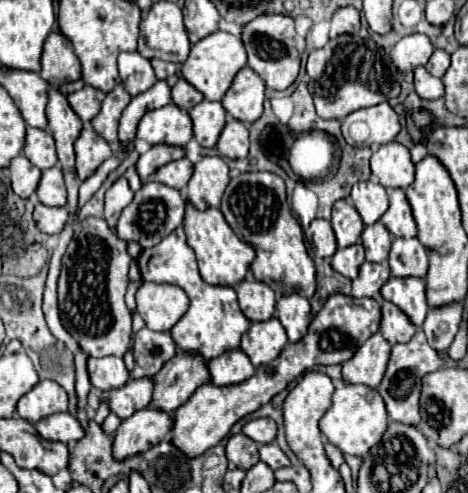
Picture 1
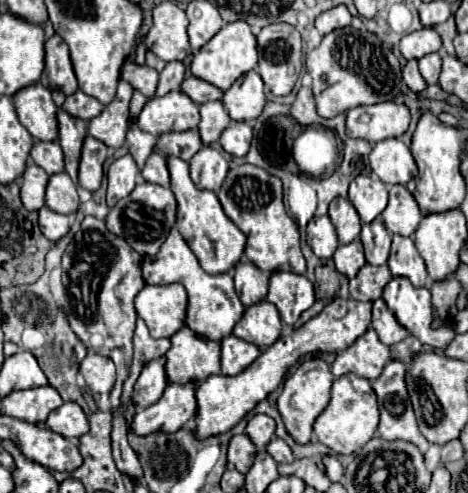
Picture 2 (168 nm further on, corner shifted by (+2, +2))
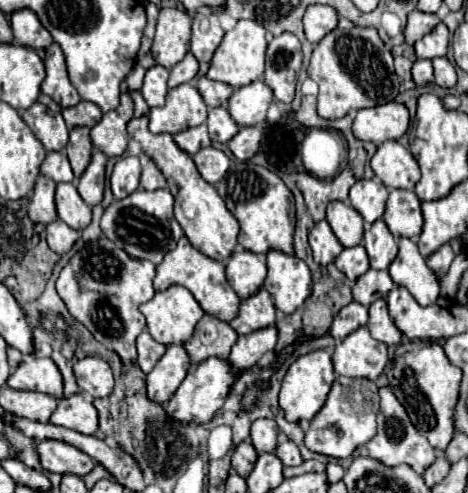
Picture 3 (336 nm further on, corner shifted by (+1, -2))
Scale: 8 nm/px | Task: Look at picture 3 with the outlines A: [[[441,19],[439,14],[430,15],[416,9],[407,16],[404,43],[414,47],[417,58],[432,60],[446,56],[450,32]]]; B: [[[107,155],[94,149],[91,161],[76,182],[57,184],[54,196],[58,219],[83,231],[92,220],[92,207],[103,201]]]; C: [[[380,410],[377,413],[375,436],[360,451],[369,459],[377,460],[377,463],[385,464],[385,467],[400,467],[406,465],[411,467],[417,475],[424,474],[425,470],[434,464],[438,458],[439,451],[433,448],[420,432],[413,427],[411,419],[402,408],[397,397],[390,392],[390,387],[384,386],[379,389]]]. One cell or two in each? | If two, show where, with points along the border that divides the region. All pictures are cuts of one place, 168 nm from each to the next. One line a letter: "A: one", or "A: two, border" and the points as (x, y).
A: two, border (441, 20), (421, 37), (414, 46)
B: two, border (76, 182), (75, 186), (78, 194), (92, 206)
C: one

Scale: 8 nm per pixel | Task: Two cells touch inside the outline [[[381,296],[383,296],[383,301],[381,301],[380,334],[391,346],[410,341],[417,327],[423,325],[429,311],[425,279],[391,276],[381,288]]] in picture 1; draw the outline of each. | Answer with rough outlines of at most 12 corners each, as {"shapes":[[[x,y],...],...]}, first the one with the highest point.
{"shapes":[[[391,276],[381,296],[414,326],[429,311],[425,279]],[[381,301],[379,331],[391,346],[417,326],[393,302]]]}

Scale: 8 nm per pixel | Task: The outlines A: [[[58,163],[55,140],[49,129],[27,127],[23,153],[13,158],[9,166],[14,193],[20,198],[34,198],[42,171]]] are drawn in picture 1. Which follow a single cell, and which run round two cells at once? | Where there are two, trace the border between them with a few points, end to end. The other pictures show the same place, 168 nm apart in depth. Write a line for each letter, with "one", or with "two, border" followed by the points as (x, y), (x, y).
A: two, border (22, 153), (32, 162), (41, 171)

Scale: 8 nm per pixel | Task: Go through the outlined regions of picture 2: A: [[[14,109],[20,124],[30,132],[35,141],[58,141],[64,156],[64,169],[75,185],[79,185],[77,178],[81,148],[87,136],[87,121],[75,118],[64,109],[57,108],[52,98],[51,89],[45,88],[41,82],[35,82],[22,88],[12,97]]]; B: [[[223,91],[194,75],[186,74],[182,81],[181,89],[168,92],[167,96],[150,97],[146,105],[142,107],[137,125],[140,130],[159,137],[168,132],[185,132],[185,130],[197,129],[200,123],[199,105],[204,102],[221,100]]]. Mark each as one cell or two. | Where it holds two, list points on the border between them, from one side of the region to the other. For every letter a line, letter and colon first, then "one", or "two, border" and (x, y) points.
A: two, border (58, 108), (56, 111), (57, 140)
B: two, border (180, 91), (189, 98), (198, 105)

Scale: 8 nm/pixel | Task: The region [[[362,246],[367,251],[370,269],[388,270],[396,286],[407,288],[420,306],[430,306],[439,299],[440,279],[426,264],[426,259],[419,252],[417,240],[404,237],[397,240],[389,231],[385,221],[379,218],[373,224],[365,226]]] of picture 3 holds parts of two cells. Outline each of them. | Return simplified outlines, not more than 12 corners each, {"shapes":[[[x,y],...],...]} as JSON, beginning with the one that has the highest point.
{"shapes":[[[382,218],[365,226],[372,270],[388,270],[398,241]],[[402,237],[388,269],[420,306],[440,297],[440,279],[417,240]]]}

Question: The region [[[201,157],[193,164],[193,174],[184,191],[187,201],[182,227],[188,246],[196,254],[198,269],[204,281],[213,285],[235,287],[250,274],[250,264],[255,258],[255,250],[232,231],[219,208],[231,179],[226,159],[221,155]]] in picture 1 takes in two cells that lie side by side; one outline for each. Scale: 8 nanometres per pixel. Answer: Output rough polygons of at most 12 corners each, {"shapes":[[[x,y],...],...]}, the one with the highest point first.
{"shapes":[[[224,157],[193,164],[185,199],[218,208],[231,177]],[[186,201],[182,227],[208,284],[235,287],[255,250],[219,207]]]}

